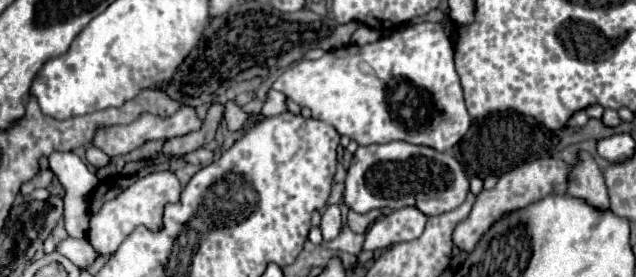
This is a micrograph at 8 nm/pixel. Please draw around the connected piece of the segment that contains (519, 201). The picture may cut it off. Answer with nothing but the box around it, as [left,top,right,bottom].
[452,158,570,252]

